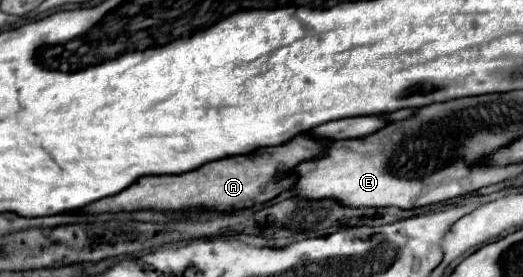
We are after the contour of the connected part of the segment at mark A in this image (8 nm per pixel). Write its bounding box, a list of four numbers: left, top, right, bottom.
[76,135,324,213]

